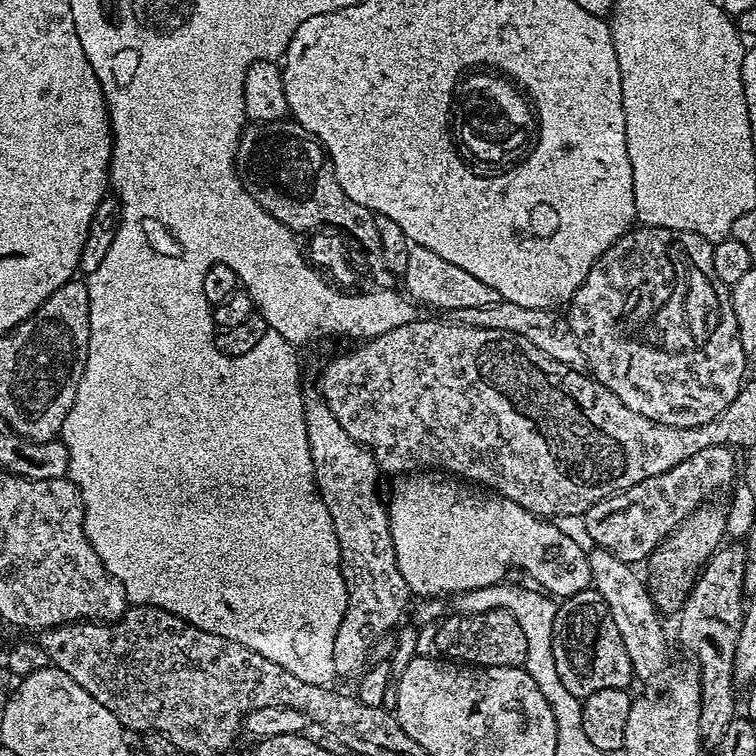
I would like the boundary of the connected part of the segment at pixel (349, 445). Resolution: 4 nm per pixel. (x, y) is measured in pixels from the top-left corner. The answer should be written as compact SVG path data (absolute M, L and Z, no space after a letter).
M308 398L304 402L306 434L310 438L310 454L314 458L316 487L320 490L325 506L330 510L330 518L338 534L340 569L348 591L346 614L342 618L342 626L338 626L338 638L334 638L334 670L336 676L342 678L354 675L356 667L371 654L372 647L388 631L391 633L401 623L400 615L403 614L408 600L410 601L410 593L406 578L402 578L398 562L394 558L394 538L390 538L388 509L382 496L380 500L382 473L376 466L376 460L364 445L354 442L354 438L350 438L346 430L342 430L338 418L334 418L327 402L322 398L315 399Z

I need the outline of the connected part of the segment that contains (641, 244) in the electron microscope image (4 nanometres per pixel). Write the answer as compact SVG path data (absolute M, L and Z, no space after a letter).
M636 226L624 233L620 239L613 242L599 258L590 266L590 274L578 286L566 308L570 326L574 330L574 338L578 338L578 346L582 350L591 375L602 386L609 388L622 402L622 406L630 406L634 414L642 414L642 418L650 418L666 426L682 426L683 428L700 428L706 422L718 418L730 402L740 393L745 383L744 368L746 361L742 350L742 338L738 334L738 318L734 318L734 306L729 285L723 284L714 275L713 241L706 239L697 232L674 230L673 228L649 228Z

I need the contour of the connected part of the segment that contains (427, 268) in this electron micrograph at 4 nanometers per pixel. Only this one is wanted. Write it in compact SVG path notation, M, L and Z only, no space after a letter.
M412 244L408 249L406 266L402 270L402 288L417 305L429 304L432 308L441 308L444 314L455 314L458 310L478 310L478 306L494 306L501 299L494 286L478 282L474 274L454 266L454 262L446 262L442 254L434 254L434 250L426 250L417 244Z

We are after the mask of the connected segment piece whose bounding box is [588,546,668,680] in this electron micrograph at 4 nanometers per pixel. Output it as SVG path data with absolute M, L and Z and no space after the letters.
M596 546L588 552L592 586L602 594L610 607L614 624L622 636L622 644L630 655L632 671L640 680L660 675L668 664L668 642L658 620L658 610L647 585L640 580L636 570L610 554L608 549Z

